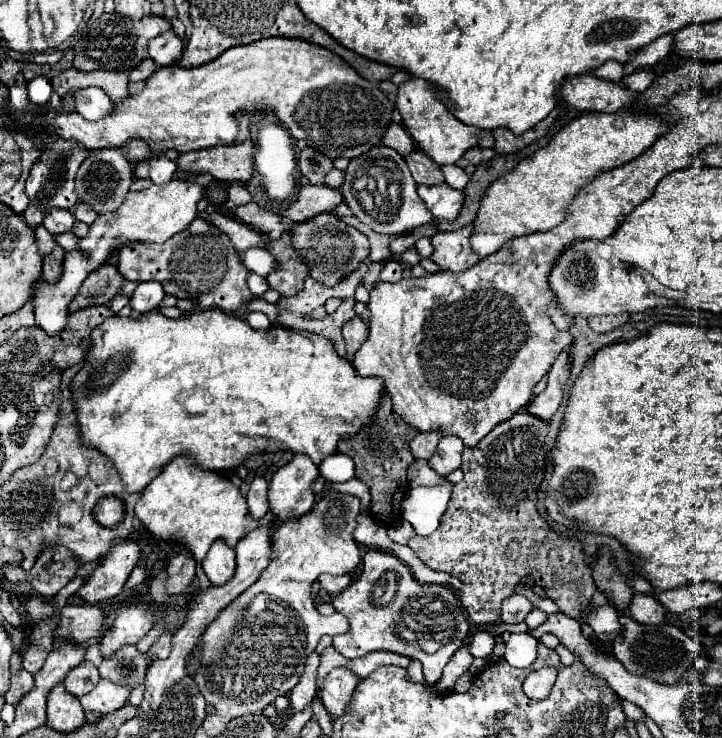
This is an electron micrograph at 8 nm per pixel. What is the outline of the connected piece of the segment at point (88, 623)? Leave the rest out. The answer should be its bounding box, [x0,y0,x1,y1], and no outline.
[55,605,109,643]

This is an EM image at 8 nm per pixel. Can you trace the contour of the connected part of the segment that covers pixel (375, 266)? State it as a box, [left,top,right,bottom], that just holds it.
[363,261,383,289]

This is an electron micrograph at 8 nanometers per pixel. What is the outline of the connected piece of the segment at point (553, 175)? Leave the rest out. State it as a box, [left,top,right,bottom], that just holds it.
[469,109,667,257]

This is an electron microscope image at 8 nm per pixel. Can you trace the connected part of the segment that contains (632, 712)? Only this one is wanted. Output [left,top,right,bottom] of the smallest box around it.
[621,699,645,722]

